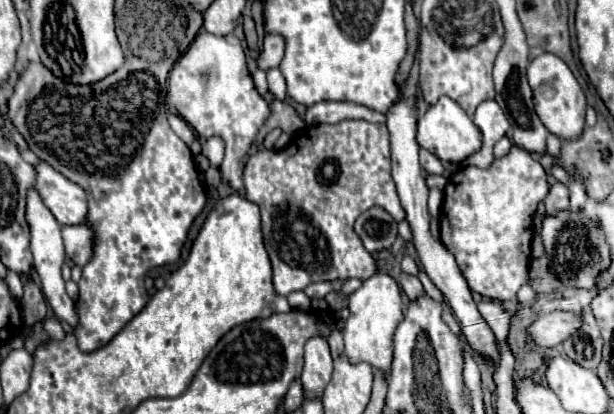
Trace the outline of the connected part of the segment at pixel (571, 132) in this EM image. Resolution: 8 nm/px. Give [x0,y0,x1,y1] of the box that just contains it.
[528,53,586,141]

